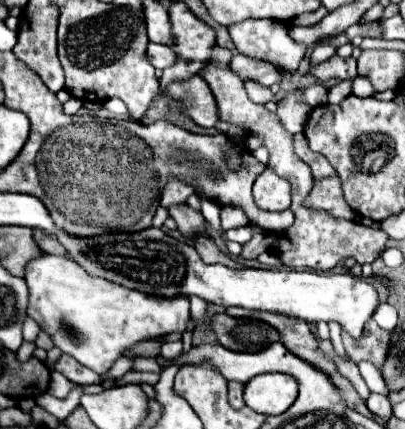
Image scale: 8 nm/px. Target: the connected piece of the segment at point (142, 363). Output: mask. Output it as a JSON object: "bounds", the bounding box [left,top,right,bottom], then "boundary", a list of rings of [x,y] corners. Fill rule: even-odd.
{"bounds":[133,357,164,374],"boundary":[[[137,357],[133,362],[133,370],[161,374],[164,370],[152,357]]]}

